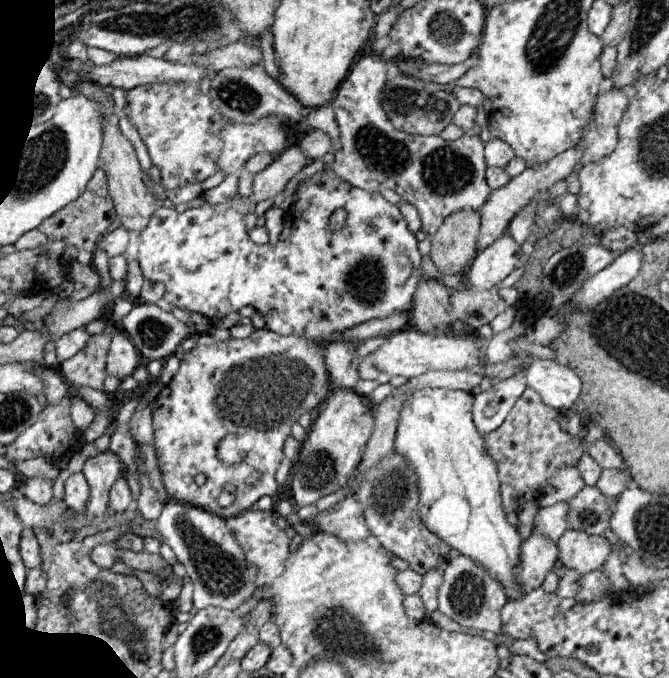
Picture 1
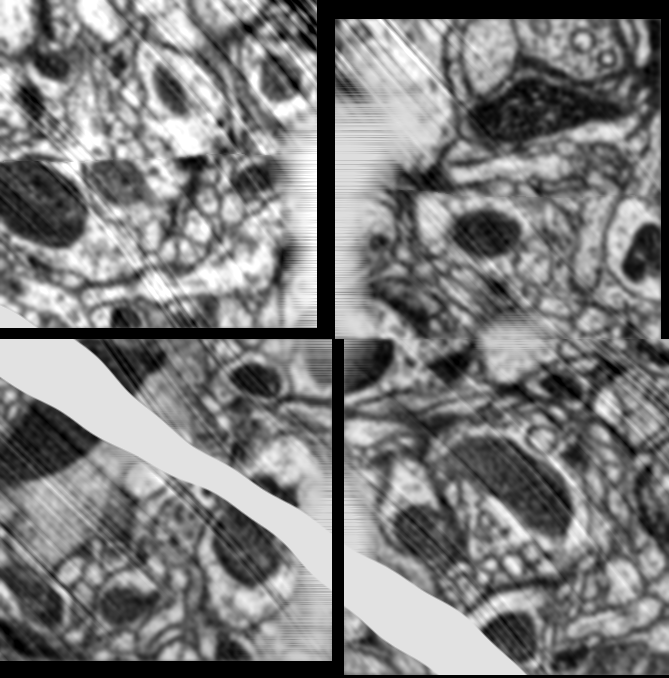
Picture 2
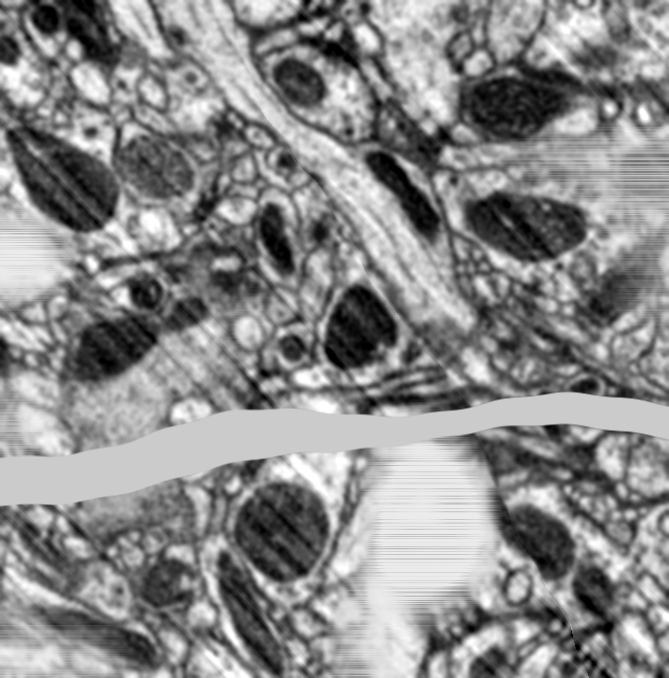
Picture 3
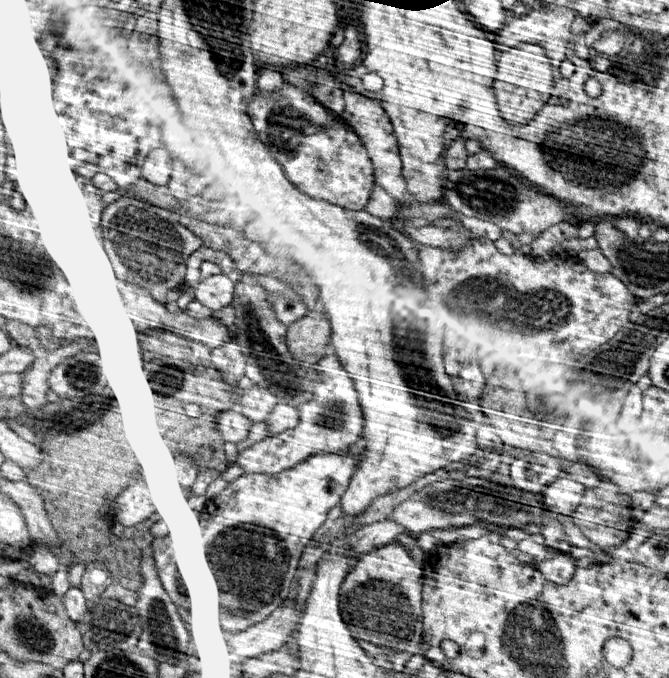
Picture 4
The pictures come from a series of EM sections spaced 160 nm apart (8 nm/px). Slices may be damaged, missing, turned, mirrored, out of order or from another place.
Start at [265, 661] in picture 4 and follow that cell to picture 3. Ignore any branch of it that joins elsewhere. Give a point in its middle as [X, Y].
[342, 606]

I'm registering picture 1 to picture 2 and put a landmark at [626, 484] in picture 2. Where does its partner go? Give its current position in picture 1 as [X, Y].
[110, 431]

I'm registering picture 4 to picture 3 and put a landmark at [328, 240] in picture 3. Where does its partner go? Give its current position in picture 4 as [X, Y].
[306, 322]

